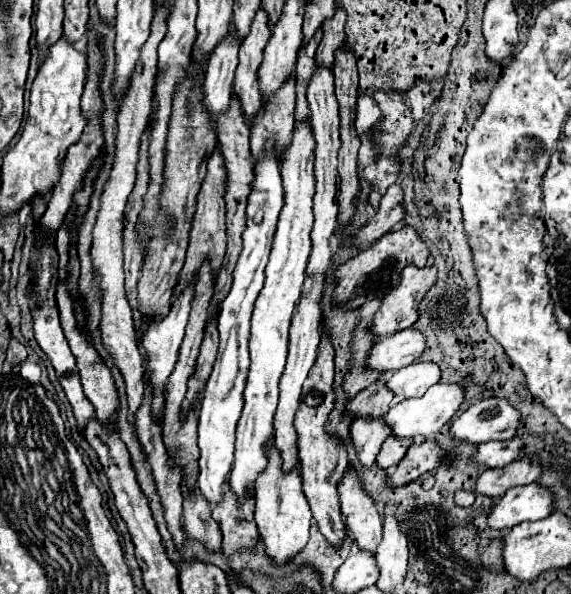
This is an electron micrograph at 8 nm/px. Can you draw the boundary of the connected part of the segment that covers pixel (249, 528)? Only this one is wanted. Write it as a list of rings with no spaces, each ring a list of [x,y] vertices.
[[[225,483],[223,499],[213,509],[213,517],[221,523],[225,555],[231,555],[235,549],[251,547],[257,541],[259,533],[257,533],[257,525],[253,521],[253,509],[255,509],[253,499],[239,503],[237,497],[233,495],[231,487]]]

